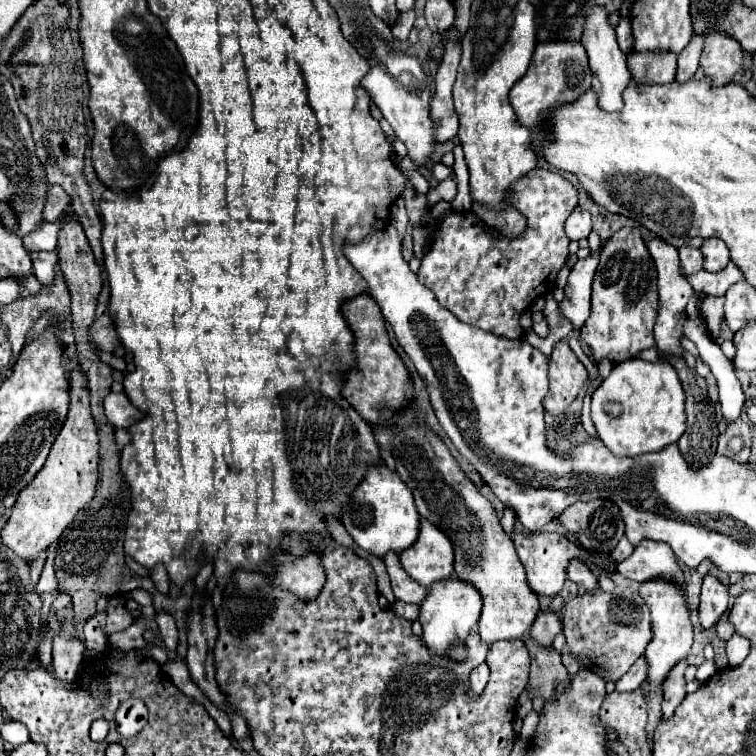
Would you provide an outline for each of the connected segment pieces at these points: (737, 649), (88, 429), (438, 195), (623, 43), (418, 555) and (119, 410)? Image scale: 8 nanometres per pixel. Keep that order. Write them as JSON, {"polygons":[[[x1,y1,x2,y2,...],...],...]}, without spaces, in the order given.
{"polygons":[[[735,633,729,641,727,641,727,659,729,665,741,665,745,661,745,657,749,655,749,639]],[[73,363,71,365,71,407,69,407,65,425,63,425,61,433,57,435,53,449,49,451,49,461,45,461,45,465,41,467,41,473,37,473,37,477,25,489,21,489,17,503,13,505,11,517,1,533,3,543,7,547,11,547,19,557,23,557,31,563,39,551,47,549,61,537,61,533,71,525,77,511,85,509,85,505,93,499,95,485,97,485,97,459,99,459,97,451,99,451,99,437,97,437,97,423,95,423,95,419,91,415,91,407,89,407,87,375,83,373,79,363]],[[451,174,445,180,439,183,435,189,430,189,427,193,428,210,430,210,431,200,446,200,451,203,457,194,456,177]],[[621,19,621,23,617,25,615,30,621,51,623,51,625,55,629,55,629,45,633,43,633,35,631,35,631,29,629,29,629,19]],[[421,519,421,537,399,557,403,569,425,587,453,573,453,545,449,537,425,519]],[[109,393,109,397,105,397,105,415,115,427,125,429,143,417,143,413,127,399,125,393]]]}

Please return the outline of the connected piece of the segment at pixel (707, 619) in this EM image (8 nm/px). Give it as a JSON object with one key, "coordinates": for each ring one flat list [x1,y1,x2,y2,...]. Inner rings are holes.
{"coordinates":[[707,575,701,589,701,605,699,605,699,621,703,629,715,627,721,615,727,611,727,587,717,579]]}

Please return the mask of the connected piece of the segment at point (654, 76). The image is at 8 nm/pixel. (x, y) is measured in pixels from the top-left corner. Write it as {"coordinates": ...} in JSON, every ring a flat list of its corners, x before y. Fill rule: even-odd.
{"coordinates":[[631,53,629,69,639,83,671,83,677,71,675,53]]}

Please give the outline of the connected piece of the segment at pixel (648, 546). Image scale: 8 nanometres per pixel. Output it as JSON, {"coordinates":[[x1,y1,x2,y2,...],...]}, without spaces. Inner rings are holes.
{"coordinates":[[641,541,633,555,617,565,617,571,637,583,645,583,653,577,665,577,685,587,683,573,673,557,673,551,661,541]]}

